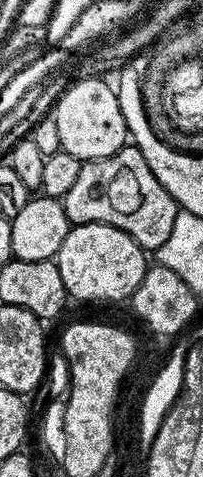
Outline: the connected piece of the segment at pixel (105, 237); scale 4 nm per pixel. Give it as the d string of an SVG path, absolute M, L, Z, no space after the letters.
M108 224L71 225L68 236L64 236L64 244L60 244L56 261L60 268L60 276L64 280L64 288L71 299L79 298L82 302L118 302L121 298L129 299L136 292L140 280L144 280L148 269L147 251L139 246L132 236L122 230L112 228Z

